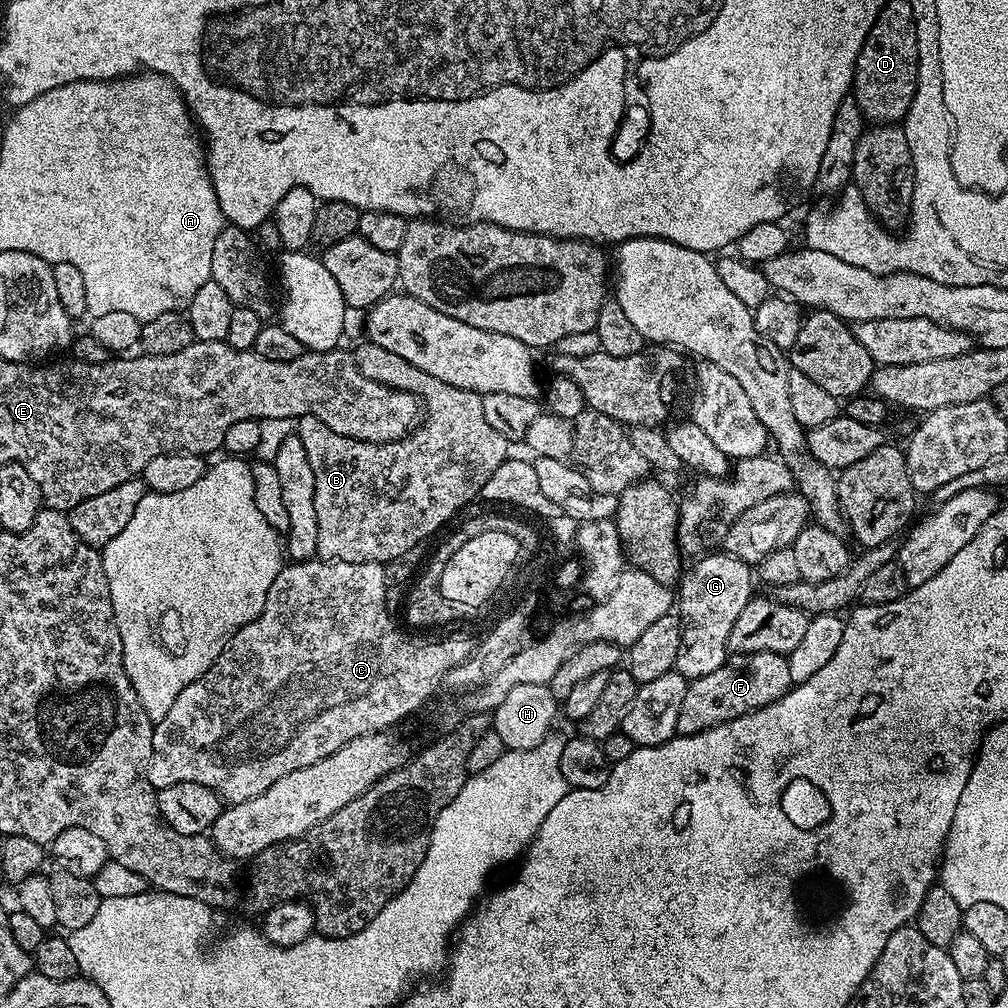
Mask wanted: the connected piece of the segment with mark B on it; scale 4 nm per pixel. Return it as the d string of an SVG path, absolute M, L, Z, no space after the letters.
M361 342L357 348L354 348L354 355L358 370L362 370L362 374L366 374L366 378L374 378L374 382L409 392L418 397L422 405L420 426L409 432L407 436L403 436L401 440L391 440L385 444L362 442L349 436L334 434L334 430L330 430L330 426L326 426L326 422L318 422L318 418L313 416L299 417L294 432L300 437L302 446L306 450L306 459L310 462L310 470L314 470L314 510L318 514L318 550L316 556L322 560L341 560L351 564L385 565L389 560L398 558L398 554L410 550L410 546L424 544L427 541L427 536L434 535L459 508L464 508L472 499L477 499L480 496L482 486L486 486L486 478L490 478L490 474L494 474L494 470L498 470L498 466L502 466L502 462L509 459L510 441L502 434L498 434L498 430L493 430L490 422L486 422L486 414L482 411L482 396L479 392L450 386L450 382L442 382L442 378L434 378L434 374L426 374L426 370L418 370L418 366L410 366L410 362L406 362L406 358L398 358L398 354L393 354L391 350L385 350L382 346Z

